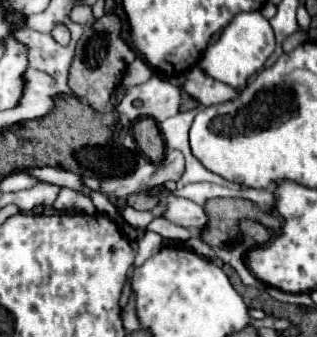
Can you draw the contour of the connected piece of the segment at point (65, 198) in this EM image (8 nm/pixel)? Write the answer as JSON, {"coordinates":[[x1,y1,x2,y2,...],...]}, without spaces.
{"coordinates":[[61,189,59,197,53,201,53,209,57,211,77,211,77,213,93,213,93,203,89,197,85,197,83,193,79,191,73,191,73,189]]}

